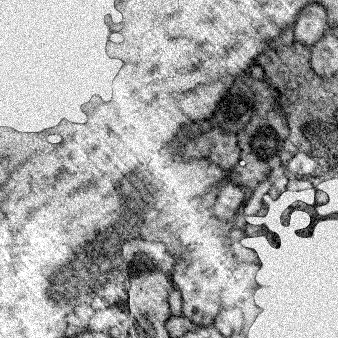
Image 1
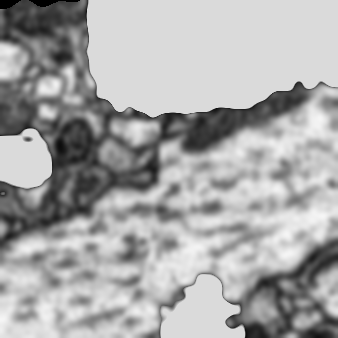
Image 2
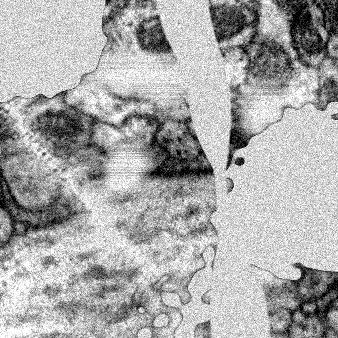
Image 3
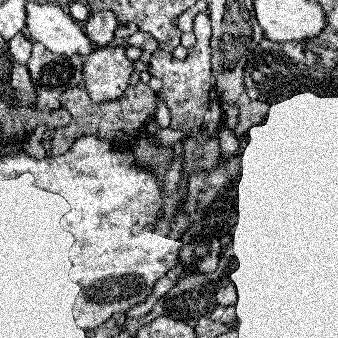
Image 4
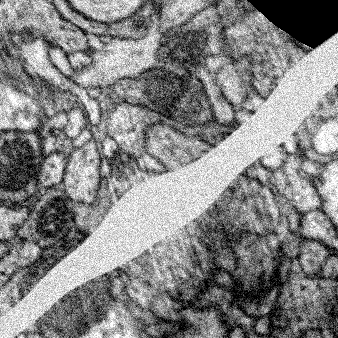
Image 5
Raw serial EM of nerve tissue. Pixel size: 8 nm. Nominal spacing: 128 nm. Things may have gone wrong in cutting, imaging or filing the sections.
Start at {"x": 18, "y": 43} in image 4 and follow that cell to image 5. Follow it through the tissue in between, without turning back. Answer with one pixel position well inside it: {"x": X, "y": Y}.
{"x": 30, "y": 252}

